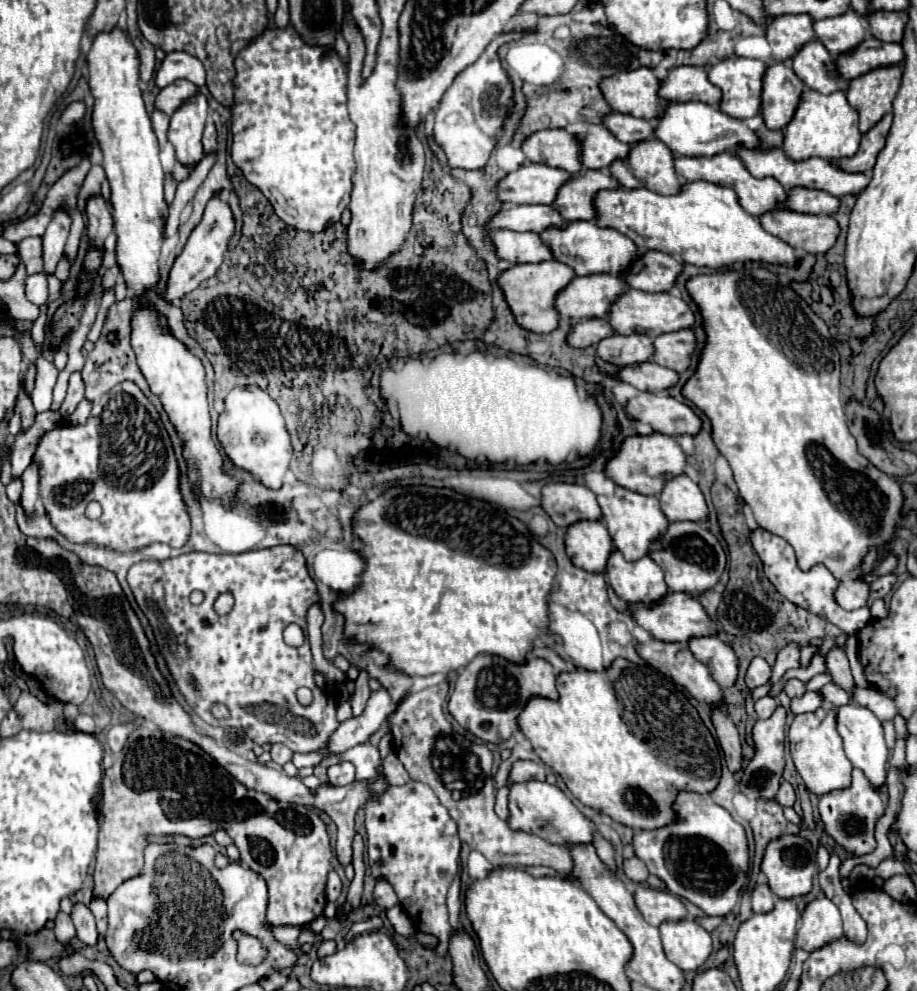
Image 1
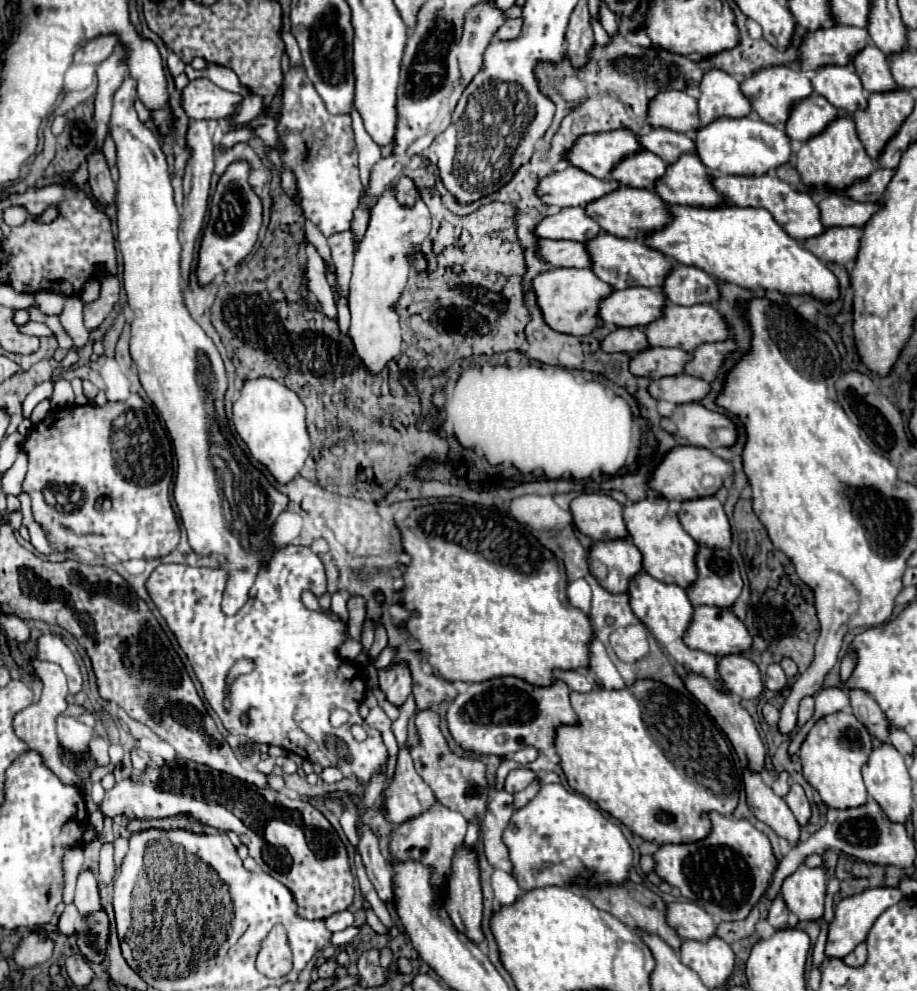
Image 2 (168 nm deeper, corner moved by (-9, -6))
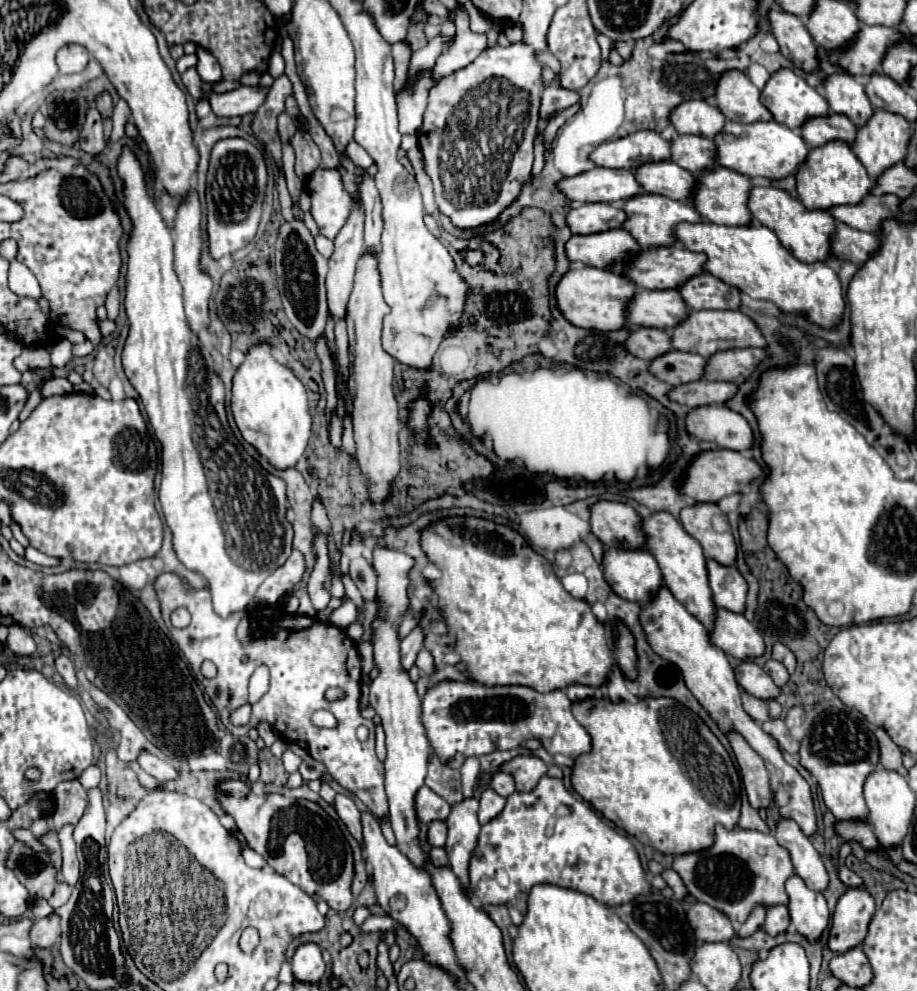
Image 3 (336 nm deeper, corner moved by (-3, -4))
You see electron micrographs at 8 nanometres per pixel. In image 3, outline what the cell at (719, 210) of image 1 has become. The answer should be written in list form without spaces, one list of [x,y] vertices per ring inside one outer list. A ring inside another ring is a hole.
[[[700,221],[680,223],[674,233],[686,249],[708,255],[704,271],[722,279],[730,287],[740,289],[752,299],[774,301],[780,311],[804,315],[810,323],[824,329],[834,329],[842,323],[844,297],[836,271],[826,263],[800,263],[790,251],[782,247],[778,235],[772,229],[760,223],[748,227],[726,227]]]

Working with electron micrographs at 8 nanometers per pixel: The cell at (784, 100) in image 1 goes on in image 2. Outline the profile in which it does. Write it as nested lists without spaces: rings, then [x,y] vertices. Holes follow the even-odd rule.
[[[812,93],[808,101],[798,101],[786,121],[786,133],[792,141],[806,141],[826,129],[830,121],[838,117],[838,109],[824,97]]]

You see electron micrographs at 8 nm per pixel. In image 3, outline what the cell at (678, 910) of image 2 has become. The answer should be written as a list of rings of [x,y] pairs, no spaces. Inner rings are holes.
[[[694,903],[688,909],[688,923],[700,941],[730,941],[736,933],[730,917],[714,911],[714,907],[706,907],[706,903]]]

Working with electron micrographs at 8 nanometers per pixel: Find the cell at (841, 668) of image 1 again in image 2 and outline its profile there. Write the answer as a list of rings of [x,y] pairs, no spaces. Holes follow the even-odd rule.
[[[850,689],[854,717],[864,723],[876,741],[888,741],[888,721],[876,701],[864,689]]]

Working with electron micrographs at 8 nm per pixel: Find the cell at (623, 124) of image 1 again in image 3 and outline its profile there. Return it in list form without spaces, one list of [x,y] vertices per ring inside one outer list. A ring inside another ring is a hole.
[[[680,135],[672,141],[672,161],[690,173],[716,167],[716,145],[706,137]]]

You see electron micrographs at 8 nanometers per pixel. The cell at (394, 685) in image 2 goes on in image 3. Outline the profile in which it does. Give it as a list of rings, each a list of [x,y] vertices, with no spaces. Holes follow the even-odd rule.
[[[414,627],[404,639],[402,639],[402,665],[410,669],[416,661],[418,651],[424,647],[424,629]]]

